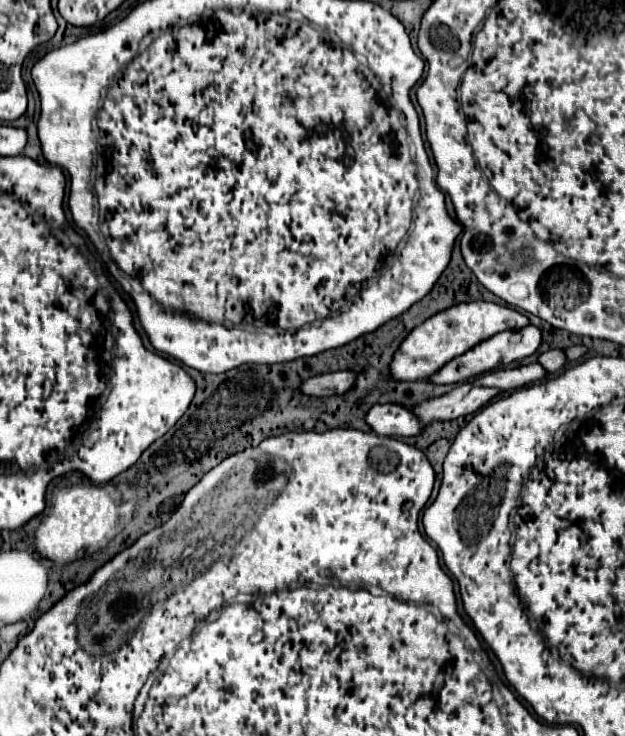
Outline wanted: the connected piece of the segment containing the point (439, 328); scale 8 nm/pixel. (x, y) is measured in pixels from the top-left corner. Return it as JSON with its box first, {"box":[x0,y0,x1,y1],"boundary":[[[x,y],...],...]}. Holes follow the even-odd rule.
{"box":[389,301,529,381],"boundary":[[[489,301],[453,305],[445,311],[429,317],[423,325],[413,329],[413,333],[409,333],[409,337],[401,343],[401,349],[397,349],[397,353],[389,365],[391,379],[395,379],[395,381],[427,379],[433,373],[437,373],[447,361],[469,351],[471,347],[493,337],[495,333],[501,333],[507,329],[523,329],[525,325],[529,325],[529,319],[525,315],[521,315],[519,311],[505,307],[505,305],[497,305],[497,303],[489,303]],[[449,321],[455,321],[455,327],[451,327]]]}

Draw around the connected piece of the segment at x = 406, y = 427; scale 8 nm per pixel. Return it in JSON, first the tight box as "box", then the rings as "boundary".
{"box":[365,405,421,437],"boundary":[[[373,405],[367,411],[365,423],[371,427],[375,435],[389,435],[389,437],[411,437],[421,433],[421,423],[411,411],[403,405]]]}

